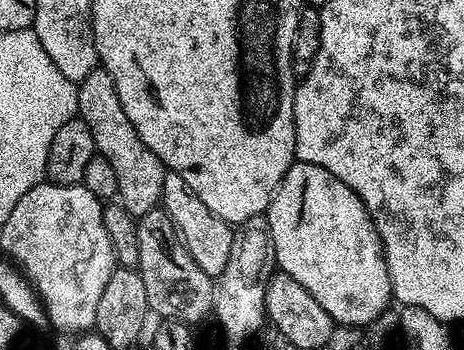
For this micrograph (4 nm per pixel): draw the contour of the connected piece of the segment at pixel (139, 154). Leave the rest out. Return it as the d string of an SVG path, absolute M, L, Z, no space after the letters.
M97 65L92 72L78 83L78 118L86 121L90 134L94 136L97 155L106 157L118 180L118 202L129 213L137 217L157 210L162 197L162 181L166 170L164 162L149 149L138 137L134 125L130 125L130 117L122 110L122 101L118 101L118 89L114 89L114 81L110 81L110 73Z

